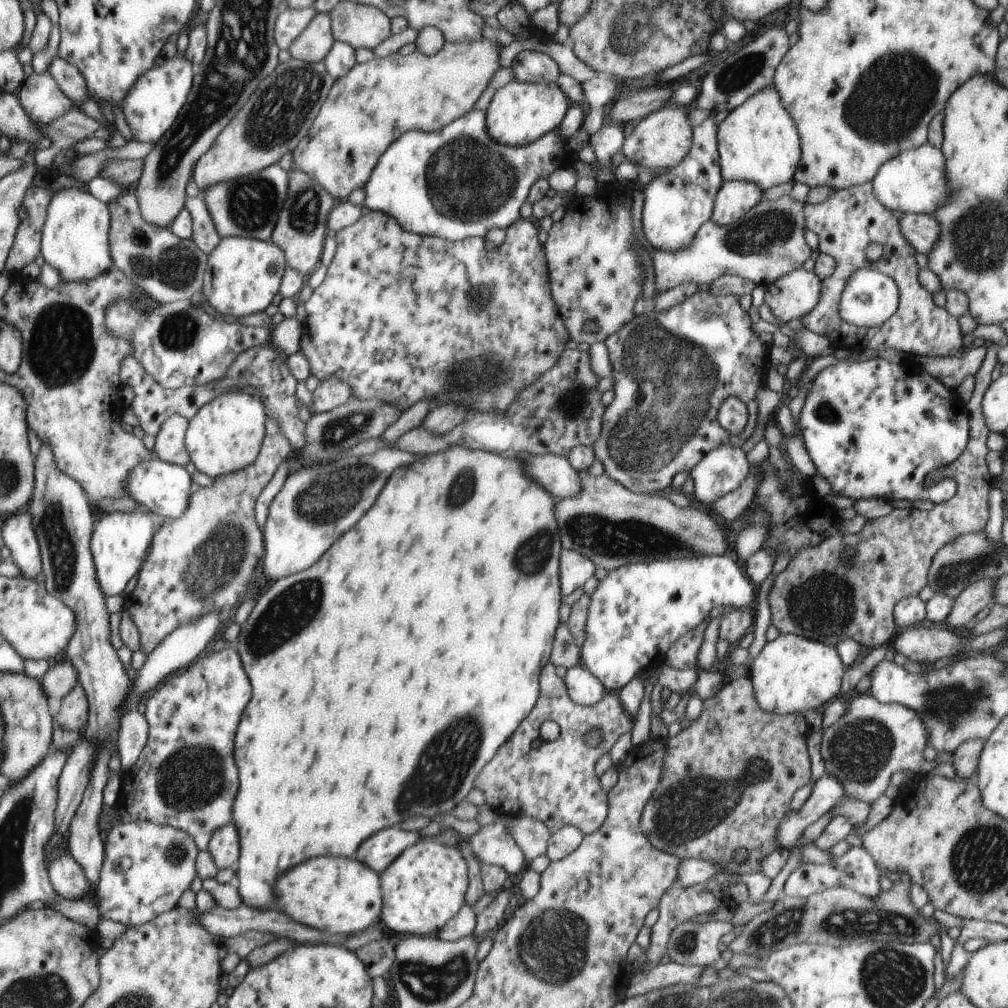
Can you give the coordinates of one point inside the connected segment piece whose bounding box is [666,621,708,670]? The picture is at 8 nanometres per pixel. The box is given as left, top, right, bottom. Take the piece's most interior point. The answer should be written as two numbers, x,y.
683,654

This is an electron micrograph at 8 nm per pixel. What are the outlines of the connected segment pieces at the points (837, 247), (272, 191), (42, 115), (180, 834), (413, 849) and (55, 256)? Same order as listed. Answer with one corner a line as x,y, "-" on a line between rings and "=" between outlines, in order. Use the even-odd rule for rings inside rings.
868,181
858,186
851,186
835,191
821,203
802,205
803,217
806,228
812,230
818,236
818,250
820,254
832,256
836,261
834,274
830,278
821,280
822,292
816,308
808,312
801,323
811,332
820,336
826,336
835,349
839,346
839,299
846,288
848,278
860,270
866,268
866,248
868,244
880,244
882,256
878,262
871,265
874,270
883,272
892,277
896,282
899,294
898,310
894,312
887,321
874,327
858,328
858,347
861,354
874,354
886,348
894,348
905,353
905,356
927,356
927,357
960,357
964,356
962,350
963,334
960,331
961,320
954,318
946,308
936,306
932,295
919,282
918,272
920,269
916,264
914,256
917,251
900,232
898,226
898,213
888,210
882,206
873,192
873,182
=
280,165
268,166
254,175
242,176
235,181
220,182
204,190
203,199
208,207
218,236
248,237
270,241
278,216
288,196
289,172
=
48,70
30,75
22,83
18,95
22,108
36,124
50,124
74,107
=
119,820
106,838
105,867
102,869
101,882
97,884
93,894
102,918
110,918
129,927
147,923
163,912
172,910
182,892
196,878
196,854
196,841
183,830
170,825
152,824
150,821
=
429,837
420,838
416,844
408,846
400,856
386,867
380,875
380,888
382,888
382,912
380,924
392,936
436,935
438,930
464,906
468,884
468,862
464,860
462,852
444,844
436,844
=
63,188
54,192
46,212
41,233
41,253
50,266
60,272
66,282
90,282
113,268
108,246
110,213
108,205
80,188

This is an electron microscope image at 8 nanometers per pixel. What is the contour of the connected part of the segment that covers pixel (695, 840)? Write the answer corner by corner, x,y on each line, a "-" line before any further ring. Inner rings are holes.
749,674
738,679
726,678
715,696
704,698
701,715
688,728
662,741
662,780
642,810
640,830
652,846
666,854
678,855
680,860
687,857
712,860
728,874
760,873
763,859
781,849
776,834
790,810
792,796
810,782
809,733
803,713
774,714
759,708
-
736,850
748,852
746,862
734,862

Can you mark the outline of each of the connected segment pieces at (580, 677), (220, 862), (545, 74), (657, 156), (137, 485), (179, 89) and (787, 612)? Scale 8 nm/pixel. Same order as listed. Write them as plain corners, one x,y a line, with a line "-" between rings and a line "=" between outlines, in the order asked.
584,664
569,668
564,677
570,700
582,706
592,706
604,698
608,691
596,676
592,676
=
233,822
216,831
210,839
209,852
218,868
236,866
241,856
241,836
=
529,49
519,52
510,68
514,78
523,83
557,82
561,74
558,64
551,56
=
678,104
664,105
634,123
632,134
625,137
622,152
628,161
644,168
674,168
688,154
692,146
693,128
688,120
688,108
=
156,456
138,464
128,476
126,484
126,496
138,502
152,514
164,516
164,518
180,518
189,508
192,493
193,477
183,466
170,464
158,459
=
185,55
164,58
163,64
154,66
130,88
122,100
121,108
134,140
156,144
164,136
192,90
195,67
193,61
=
987,344
986,347
984,362
974,375
974,392
965,404
966,412
969,414
968,444
954,462
932,471
925,478
927,487
933,486
942,478
954,479
957,482
954,496
946,502
934,505
932,510
920,510
913,506
909,510
893,508
890,514
867,521
864,528
856,534
843,535
838,532
819,545
802,548
798,554
794,554
786,569
775,577
768,595
771,624
776,626
781,634
804,636
834,647
846,638
854,638
862,649
867,651
887,645
898,631
893,615
896,603
903,598
918,596
922,588
928,584
927,575
936,552
946,544
953,543
962,534
972,534
986,528
990,510
988,494
996,486
996,481
986,464
986,456
990,452
987,445
990,430
983,415
982,396
992,382
991,374
998,362
996,354
1000,346

